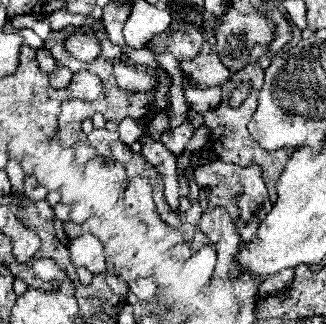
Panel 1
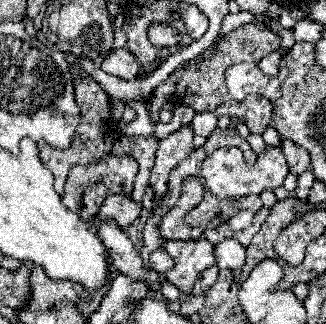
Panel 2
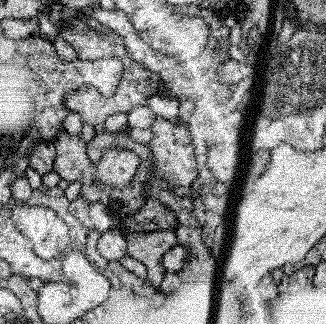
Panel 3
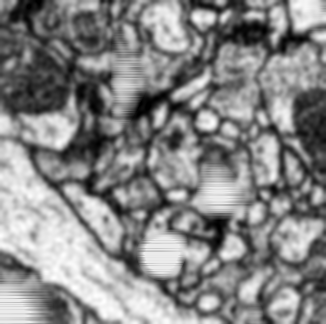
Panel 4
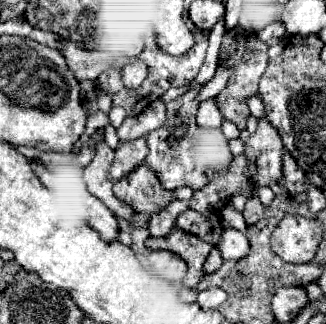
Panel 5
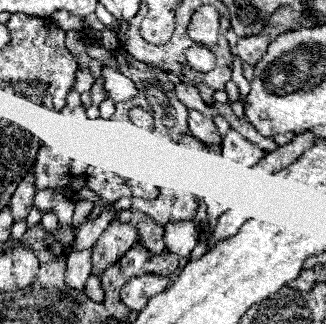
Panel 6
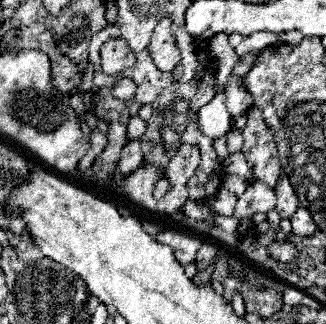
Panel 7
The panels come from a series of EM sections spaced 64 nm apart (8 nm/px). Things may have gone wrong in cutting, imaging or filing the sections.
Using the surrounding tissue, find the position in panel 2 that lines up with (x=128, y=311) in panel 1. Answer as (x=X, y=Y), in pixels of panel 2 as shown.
(x=191, y=317)

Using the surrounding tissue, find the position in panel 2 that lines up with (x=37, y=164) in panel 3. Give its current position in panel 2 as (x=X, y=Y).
(x=300, y=169)

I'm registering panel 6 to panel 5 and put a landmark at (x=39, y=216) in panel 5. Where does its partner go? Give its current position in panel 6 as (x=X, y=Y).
(x=278, y=234)

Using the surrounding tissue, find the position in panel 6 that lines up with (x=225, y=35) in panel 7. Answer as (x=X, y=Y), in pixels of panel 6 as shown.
(x=100, y=16)

